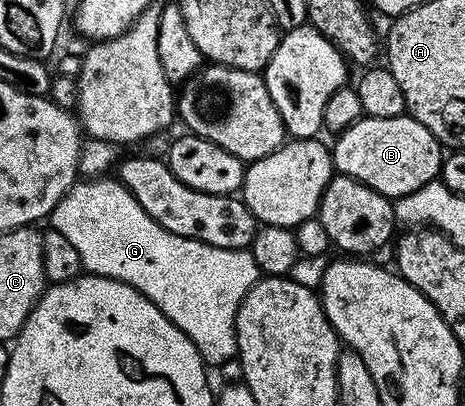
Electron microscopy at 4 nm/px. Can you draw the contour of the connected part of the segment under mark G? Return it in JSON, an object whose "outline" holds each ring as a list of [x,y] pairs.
{"outline":[[[110,176],[77,181],[57,202],[50,224],[75,245],[87,273],[128,283],[152,300],[196,344],[202,361],[208,366],[224,364],[237,355],[235,322],[239,306],[262,276],[249,249],[220,249],[170,232],[144,212],[122,182]]]}

